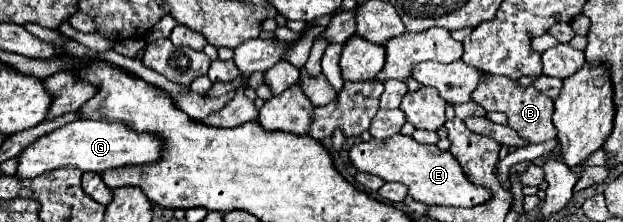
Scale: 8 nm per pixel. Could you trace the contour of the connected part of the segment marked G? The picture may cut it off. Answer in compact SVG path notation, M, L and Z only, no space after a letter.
M78 120L72 124L66 124L36 142L32 142L20 156L18 164L18 178L36 178L44 172L62 168L62 166L76 166L82 172L98 172L110 168L122 168L132 164L150 164L158 162L162 156L164 142L160 136L150 132L136 132L126 124L118 122L106 122L106 120Z

